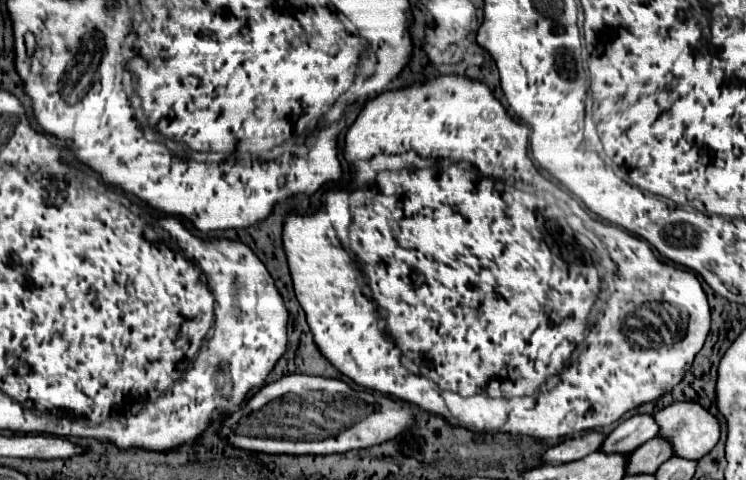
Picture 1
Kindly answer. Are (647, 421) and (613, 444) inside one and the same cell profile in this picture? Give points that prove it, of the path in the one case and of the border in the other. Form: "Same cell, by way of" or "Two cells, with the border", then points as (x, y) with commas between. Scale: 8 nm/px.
Same cell, by way of (623, 444)

